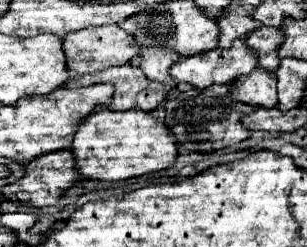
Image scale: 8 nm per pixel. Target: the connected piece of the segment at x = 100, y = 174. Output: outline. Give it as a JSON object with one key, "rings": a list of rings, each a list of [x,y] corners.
{"rings":[[[103,108],[91,114],[77,128],[73,154],[77,158],[79,174],[93,180],[117,182],[173,168],[179,152],[175,138],[169,134],[169,128],[151,112],[145,112],[141,108],[131,108],[125,112],[113,112],[109,108]]]}

